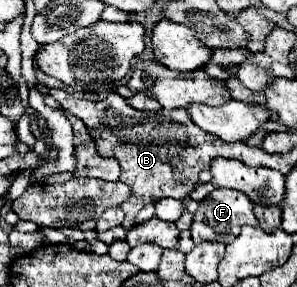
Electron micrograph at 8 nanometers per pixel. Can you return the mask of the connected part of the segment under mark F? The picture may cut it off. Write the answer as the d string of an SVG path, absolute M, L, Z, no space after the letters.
M219 188L199 204L191 222L191 236L195 242L217 240L229 244L243 224L257 226L251 200L247 200L243 192Z

